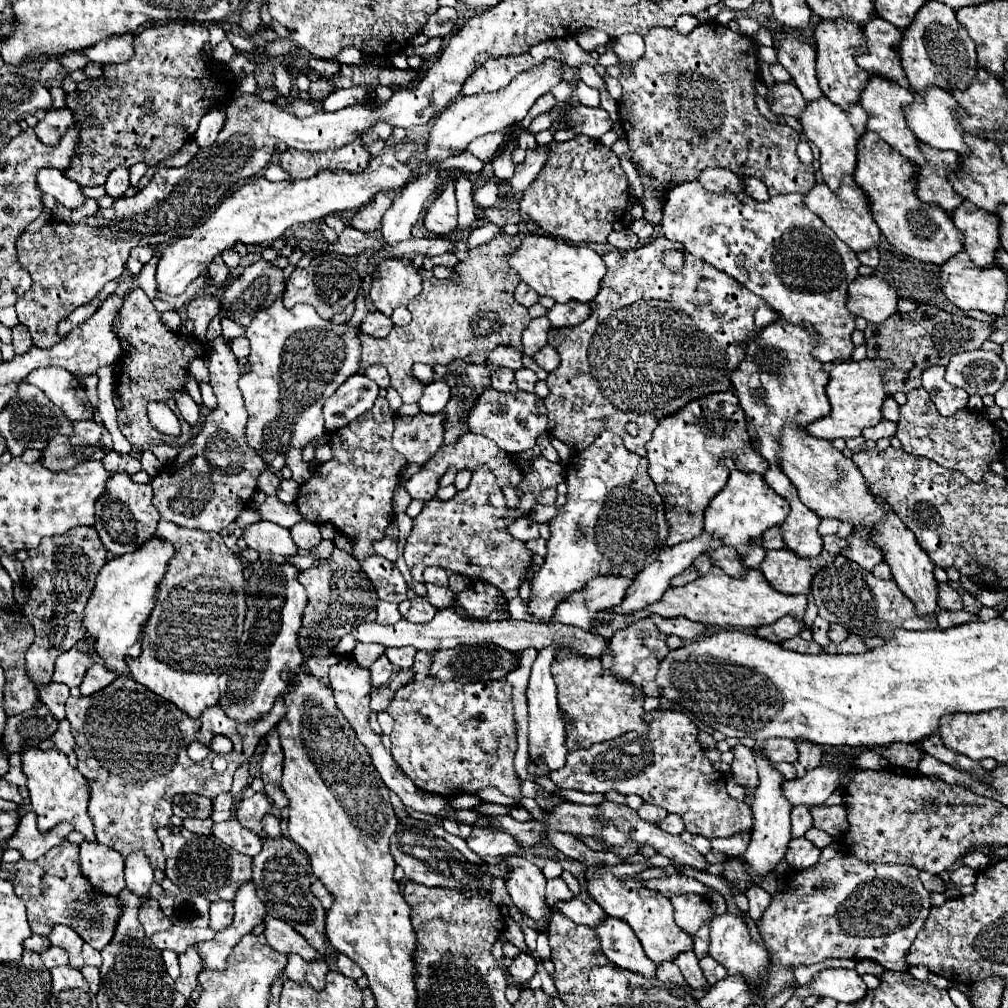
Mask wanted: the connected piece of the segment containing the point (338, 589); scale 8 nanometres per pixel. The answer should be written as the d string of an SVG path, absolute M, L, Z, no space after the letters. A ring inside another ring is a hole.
M337 547L329 559L321 559L311 569L301 571L299 583L305 587L309 595L309 603L303 615L303 625L299 629L299 645L305 657L331 655L333 653L331 649L339 643L339 639L345 633L349 633L355 625L361 625L365 621L375 621L377 617L375 609L379 597L369 577L363 573L357 559L353 559L349 553Z

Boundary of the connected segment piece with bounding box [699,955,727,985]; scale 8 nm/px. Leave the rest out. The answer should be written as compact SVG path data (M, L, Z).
M709 955L703 957L703 959L699 961L699 965L701 965L703 975L705 975L705 979L707 979L709 985L715 985L715 983L719 983L721 979L727 977L727 971L725 971L713 957L709 957Z

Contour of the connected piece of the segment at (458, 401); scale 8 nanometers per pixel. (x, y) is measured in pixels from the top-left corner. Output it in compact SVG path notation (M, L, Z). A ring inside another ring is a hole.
M455 361L447 365L449 373L447 373L447 385L451 387L451 399L447 403L447 407L443 409L445 415L445 441L443 445L449 445L451 441L459 441L459 437L463 437L467 429L467 413L471 411L471 405L475 405L475 401L481 397L481 393L491 385L491 375L487 371L485 365L469 365L463 361Z

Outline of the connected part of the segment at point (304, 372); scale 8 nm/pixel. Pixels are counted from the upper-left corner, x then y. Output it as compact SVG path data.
M281 299L261 309L247 325L251 371L241 375L239 389L249 413L247 441L265 461L277 453L287 453L291 447L303 449L311 439L325 433L321 415L325 399L359 371L361 343L357 335L359 329L325 321L313 307L285 309Z

